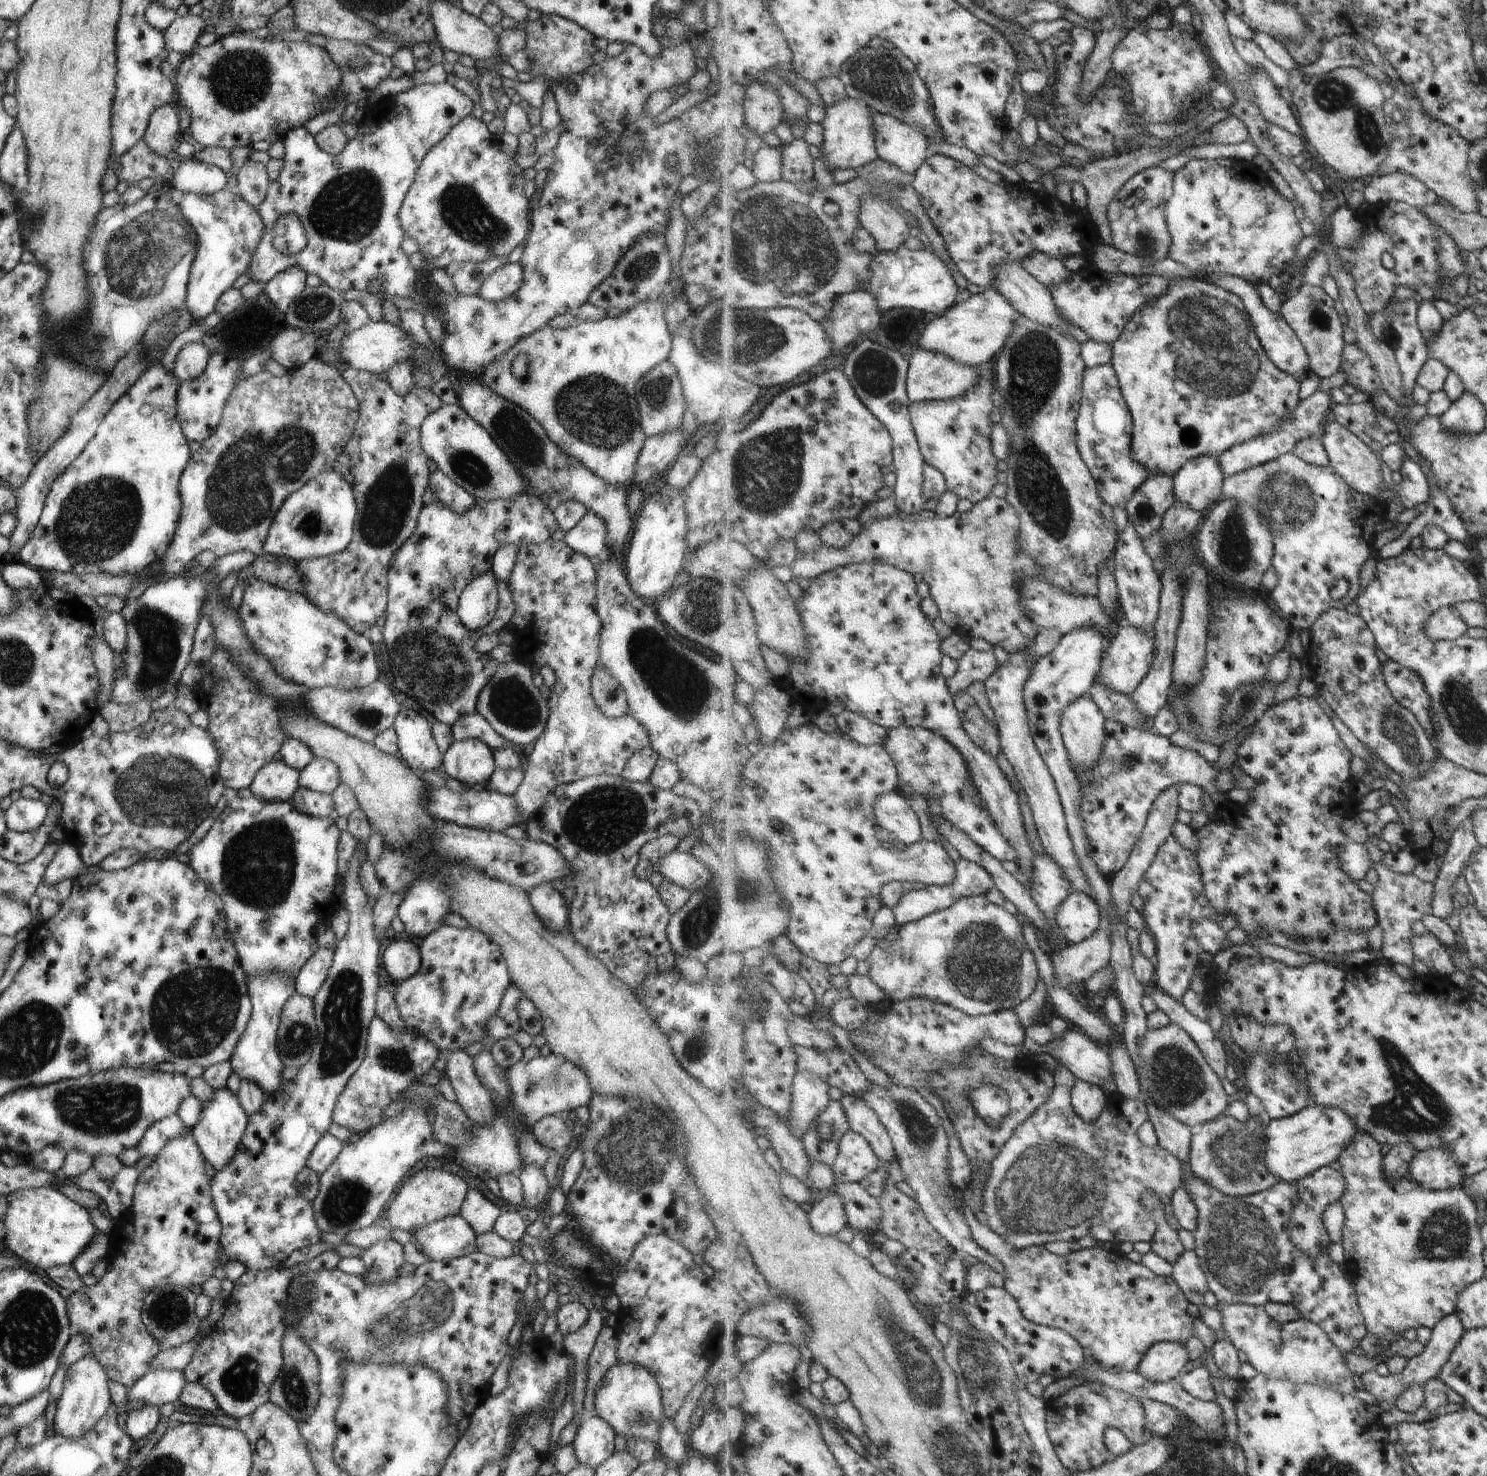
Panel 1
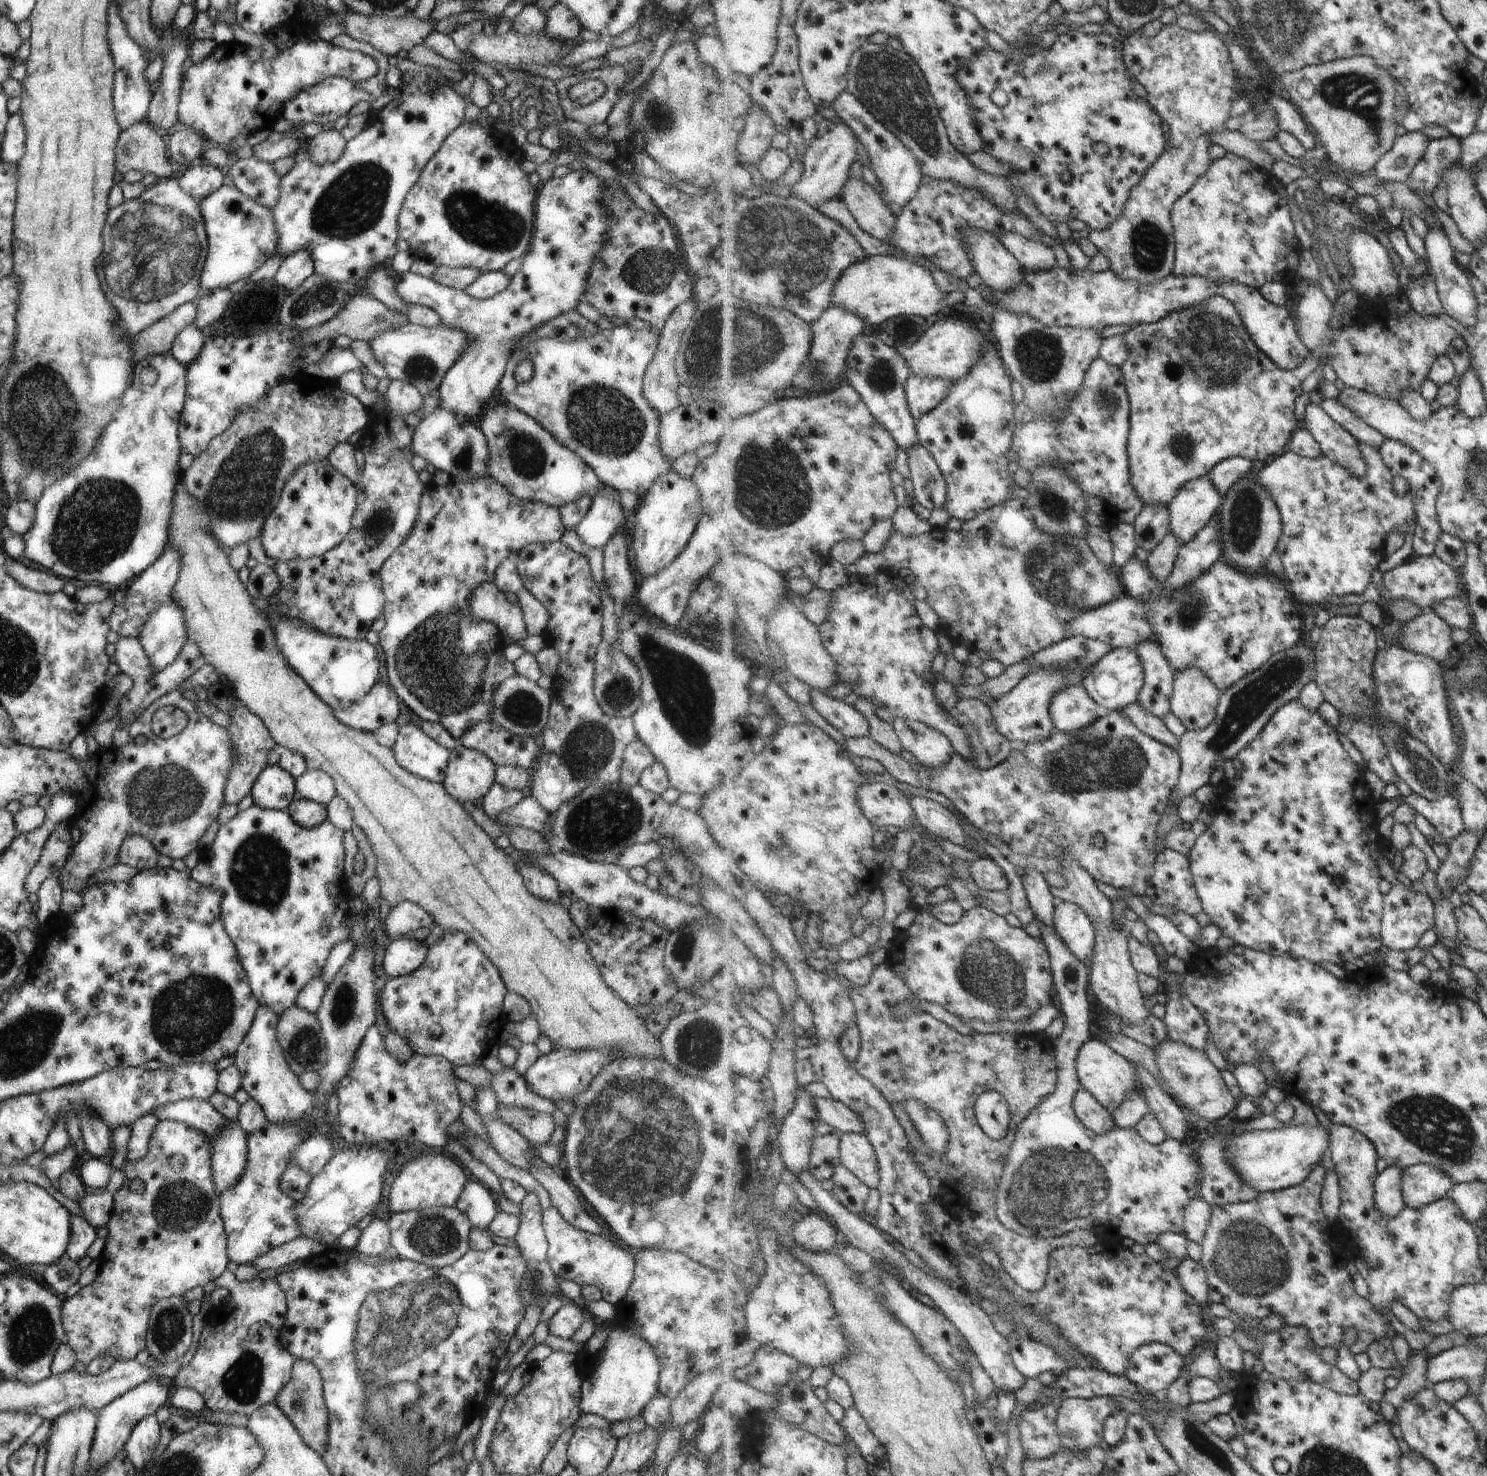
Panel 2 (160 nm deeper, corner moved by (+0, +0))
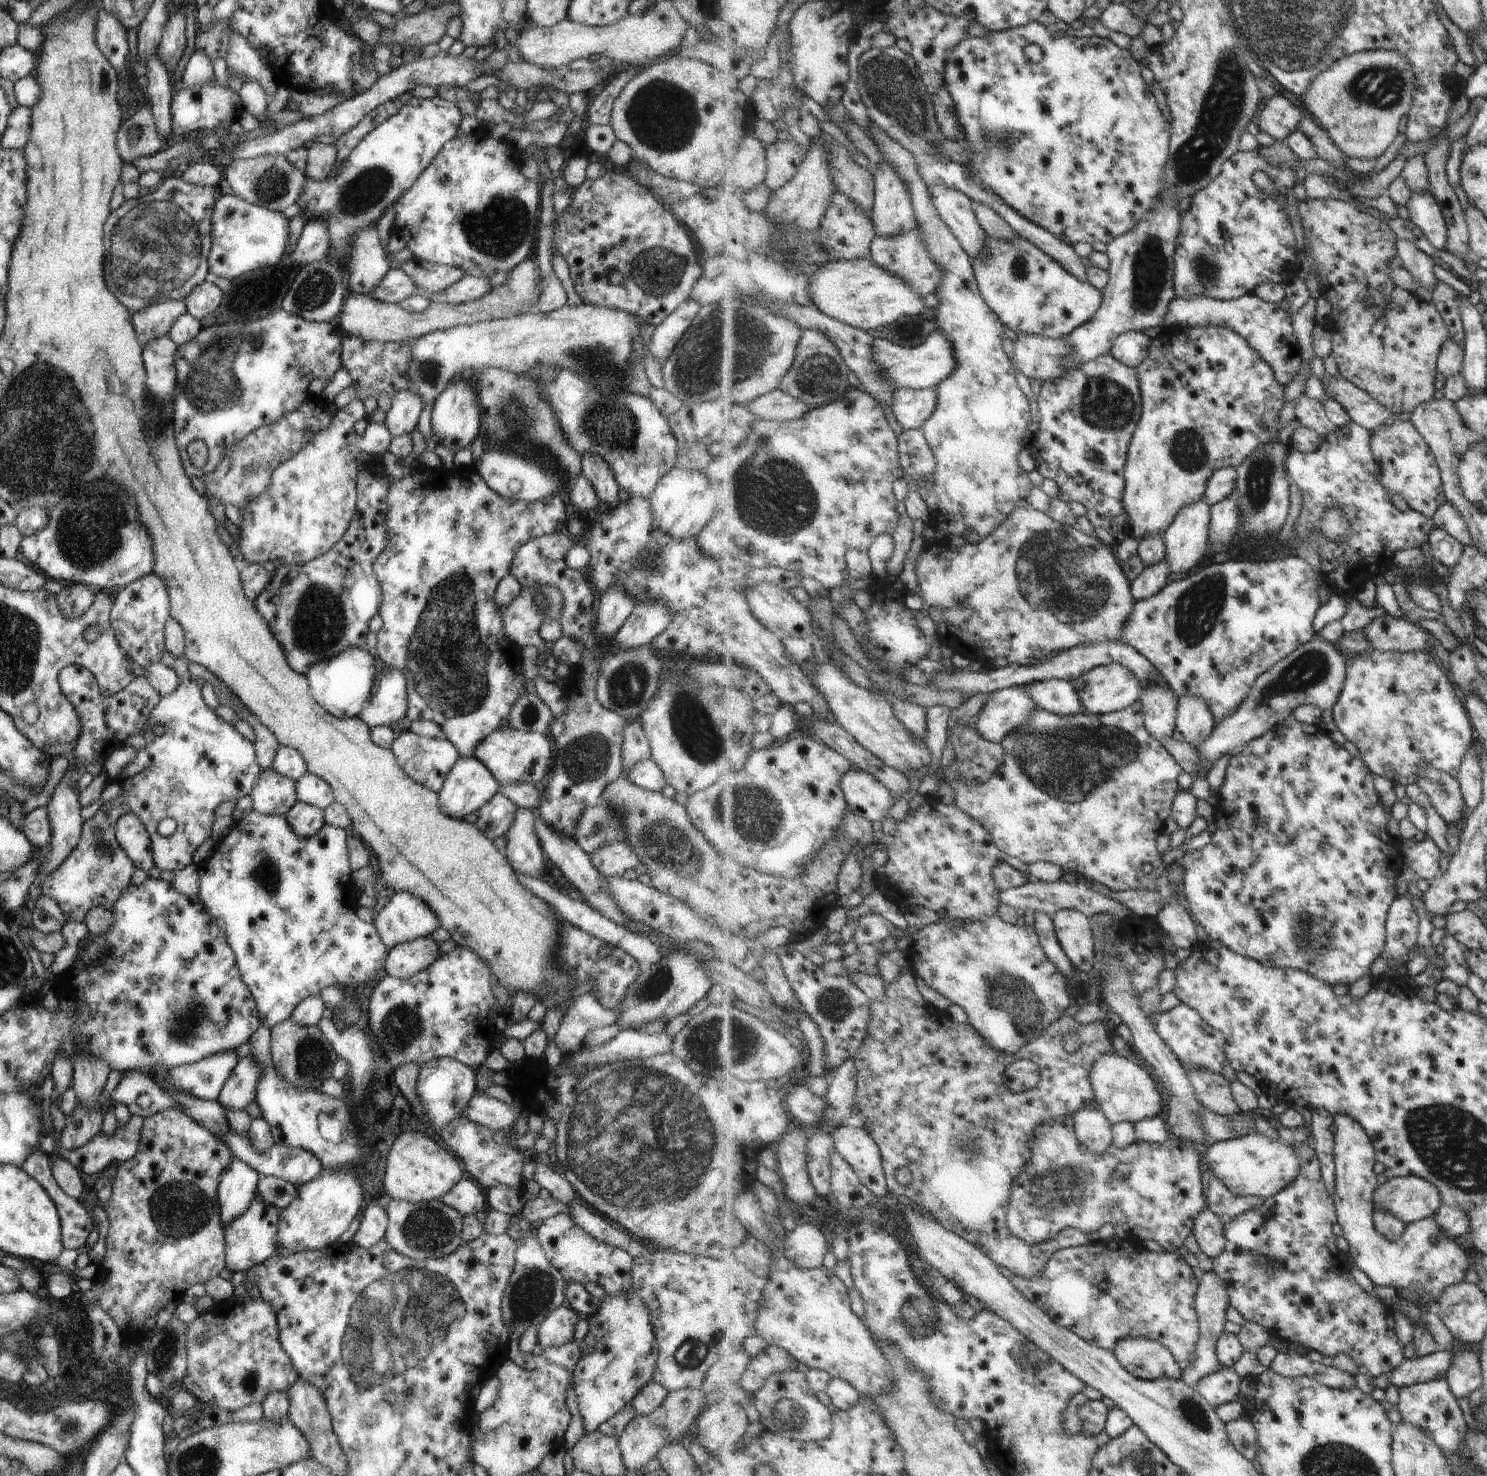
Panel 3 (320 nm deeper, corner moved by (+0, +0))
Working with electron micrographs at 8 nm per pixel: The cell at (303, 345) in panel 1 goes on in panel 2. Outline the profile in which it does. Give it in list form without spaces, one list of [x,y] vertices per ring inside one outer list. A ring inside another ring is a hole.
[[[353,295],[348,298],[347,302],[337,311],[337,314],[333,318],[330,318],[319,326],[299,331],[300,334],[296,337],[296,341],[298,345],[308,345],[309,343],[313,345],[321,339],[333,340],[339,334],[344,334],[347,338],[351,338],[351,340],[368,342],[384,330],[396,329],[407,323],[409,322],[406,319],[406,315],[388,309],[377,299],[368,297],[367,295]]]

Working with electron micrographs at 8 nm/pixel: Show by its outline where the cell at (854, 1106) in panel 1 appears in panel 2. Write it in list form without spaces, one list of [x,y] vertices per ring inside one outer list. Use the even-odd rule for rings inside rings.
[[[831,1096],[828,1099],[821,1097],[812,1098],[815,1110],[818,1114],[820,1124],[826,1124],[835,1128],[842,1133],[865,1133],[864,1122],[860,1115],[858,1115],[849,1105],[844,1102],[838,1101],[835,1097]]]

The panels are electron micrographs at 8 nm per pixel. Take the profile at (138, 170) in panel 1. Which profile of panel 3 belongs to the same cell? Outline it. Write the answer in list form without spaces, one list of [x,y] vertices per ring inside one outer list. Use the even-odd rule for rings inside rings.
[[[148,100],[145,106],[131,113],[126,120],[120,122],[115,148],[122,162],[132,162],[140,156],[147,156],[161,150],[163,144],[158,132]]]

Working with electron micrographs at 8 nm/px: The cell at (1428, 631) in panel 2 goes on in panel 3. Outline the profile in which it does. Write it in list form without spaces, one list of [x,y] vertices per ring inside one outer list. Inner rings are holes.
[[[1383,615],[1382,617],[1377,617],[1373,619],[1373,622],[1366,626],[1362,631],[1364,632],[1365,638],[1369,641],[1370,646],[1375,650],[1380,651],[1399,651],[1400,653],[1410,653],[1415,651],[1431,651],[1431,646],[1429,646],[1429,636],[1427,636],[1426,630],[1423,628],[1421,623],[1421,628],[1415,626],[1414,623],[1405,621],[1403,619],[1398,619],[1389,615]]]

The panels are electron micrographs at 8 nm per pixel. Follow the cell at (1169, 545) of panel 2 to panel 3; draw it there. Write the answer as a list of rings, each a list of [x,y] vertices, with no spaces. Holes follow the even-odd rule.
[[[1165,560],[1158,565],[1146,567],[1144,573],[1132,581],[1132,593],[1137,601],[1150,599],[1159,594],[1171,580],[1169,563]]]

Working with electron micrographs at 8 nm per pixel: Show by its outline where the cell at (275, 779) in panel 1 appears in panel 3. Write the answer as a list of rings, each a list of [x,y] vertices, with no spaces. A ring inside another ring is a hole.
[[[271,768],[259,773],[249,796],[252,800],[252,810],[262,815],[283,816],[298,800],[295,783]]]

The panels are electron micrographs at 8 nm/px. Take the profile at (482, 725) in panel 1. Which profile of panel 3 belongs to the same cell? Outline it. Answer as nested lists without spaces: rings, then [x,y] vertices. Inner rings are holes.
[[[511,727],[498,728],[476,744],[473,757],[489,770],[501,787],[518,782],[534,785],[550,770],[553,750],[551,745],[547,733],[542,735],[518,731]]]

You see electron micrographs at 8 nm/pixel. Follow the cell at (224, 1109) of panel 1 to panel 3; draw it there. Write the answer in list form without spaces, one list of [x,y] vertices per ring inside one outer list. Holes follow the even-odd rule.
[[[233,1157],[218,1180],[216,1195],[223,1228],[250,1205],[260,1175]]]

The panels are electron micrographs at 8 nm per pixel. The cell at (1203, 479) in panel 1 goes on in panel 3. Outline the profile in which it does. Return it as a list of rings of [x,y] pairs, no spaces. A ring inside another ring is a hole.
[[[1204,498],[1185,507],[1164,532],[1166,561],[1171,572],[1191,572],[1210,552],[1212,506]]]

